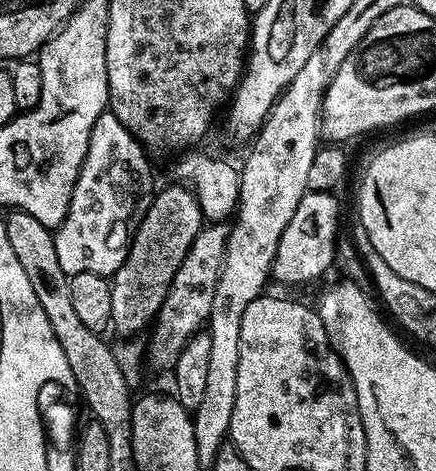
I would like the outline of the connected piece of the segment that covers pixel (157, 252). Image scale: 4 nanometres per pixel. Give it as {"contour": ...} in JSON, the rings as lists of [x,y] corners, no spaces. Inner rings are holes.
{"contour":[[[182,183],[173,184],[155,192],[151,206],[142,216],[142,222],[130,241],[127,257],[109,278],[112,287],[110,323],[113,332],[119,333],[119,338],[133,338],[138,335],[134,333],[140,332],[142,328],[145,330],[157,318],[172,279],[180,263],[184,263],[188,247],[192,247],[192,239],[196,239],[196,235],[204,228],[204,218],[194,190]]]}

